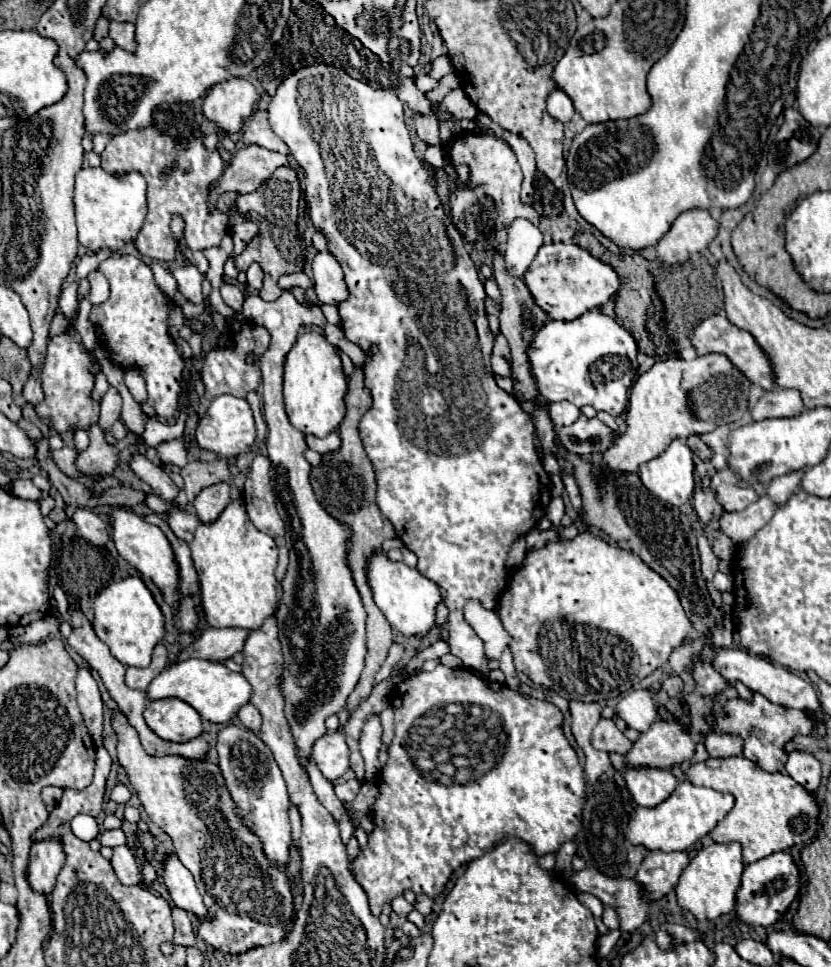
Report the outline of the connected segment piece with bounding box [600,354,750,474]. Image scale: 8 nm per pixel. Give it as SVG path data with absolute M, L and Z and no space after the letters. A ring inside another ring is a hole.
M708 354L690 362L680 358L656 362L634 382L626 410L626 430L618 432L612 446L602 454L602 470L636 474L640 464L660 456L674 438L704 434L722 424L740 420L748 408L748 388L750 382L746 376L734 370L726 356Z

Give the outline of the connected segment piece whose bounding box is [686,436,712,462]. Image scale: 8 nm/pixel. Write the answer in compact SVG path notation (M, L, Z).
M690 436L690 438L686 440L686 444L688 444L688 448L690 448L702 462L708 462L708 460L712 458L712 452L710 452L708 446L700 440L700 436Z

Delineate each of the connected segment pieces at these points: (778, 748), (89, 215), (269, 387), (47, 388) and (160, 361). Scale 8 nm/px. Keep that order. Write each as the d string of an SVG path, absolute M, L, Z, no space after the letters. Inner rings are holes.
M754 692L752 700L746 702L742 698L732 698L726 700L722 706L722 714L708 714L706 716L708 726L712 728L712 732L716 734L732 734L744 740L744 750L742 754L752 760L754 764L758 764L762 770L774 774L774 772L782 772L788 752L786 752L786 744L794 738L794 736L808 736L812 734L814 728L814 720L812 714L804 712L804 710L794 710L794 708L786 708L780 704L770 702L766 696Z
M84 166L82 174L75 179L76 195L74 197L76 224L78 224L78 242L98 252L102 248L120 250L134 240L142 222L146 218L146 180L138 172L126 174L124 178L110 176L102 168Z
M284 292L274 302L264 302L258 294L248 294L244 298L240 314L248 322L252 320L254 324L268 328L272 336L268 352L260 358L264 418L268 424L266 450L270 460L272 492L276 496L278 512L286 524L286 546L290 548L290 564L284 580L280 582L282 596L274 618L280 626L278 634L284 654L284 670L280 682L280 692L286 702L284 714L292 728L300 762L304 764L310 758L314 740L326 734L324 720L346 706L350 692L358 684L366 656L366 612L350 570L346 568L344 542L350 538L350 528L342 528L342 524L328 516L318 500L314 500L314 490L310 488L308 480L310 464L304 460L304 434L288 422L284 410L284 360L296 344L298 330L304 324L316 324L322 328L326 339L346 352L354 364L362 366L366 356L345 337L341 327L327 323L320 306L302 306L290 292ZM302 542L306 550L302 550Z
M74 326L66 328L62 334L52 336L48 342L48 352L44 358L44 368L42 368L42 390L44 390L44 402L36 404L36 414L44 420L50 418L52 428L62 434L68 432L70 428L78 430L88 430L92 424L98 422L98 412L100 412L100 402L92 398L94 390L94 374L90 372L94 358L86 350L86 346L80 340L80 334Z
M110 256L100 264L98 270L110 282L110 298L100 306L92 306L92 324L98 324L104 330L102 342L120 366L136 364L142 368L146 376L148 404L156 410L156 414L162 418L176 414L178 400L184 394L184 360L176 352L176 344L166 332L166 316L170 310L168 298L156 286L152 270L136 256Z

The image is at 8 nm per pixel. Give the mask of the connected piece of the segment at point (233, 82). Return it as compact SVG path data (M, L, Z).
M230 78L214 84L204 98L204 116L214 120L222 130L236 134L254 112L256 88L244 78Z

